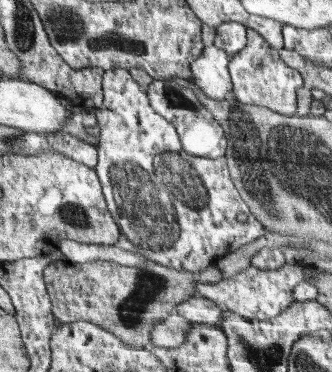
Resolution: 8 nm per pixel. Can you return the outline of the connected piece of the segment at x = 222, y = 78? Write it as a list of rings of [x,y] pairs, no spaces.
[[[207,46],[203,54],[193,64],[192,83],[197,85],[205,95],[217,101],[225,101],[234,93],[234,83],[229,71],[230,59],[225,49]]]

